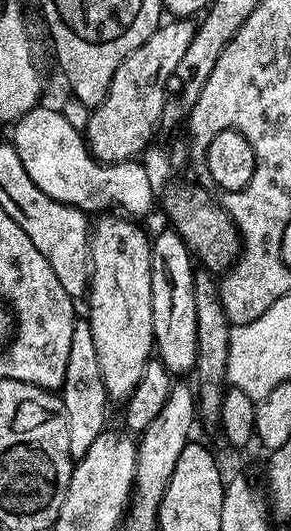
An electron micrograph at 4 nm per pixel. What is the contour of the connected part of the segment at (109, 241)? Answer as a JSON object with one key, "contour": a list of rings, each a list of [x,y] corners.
{"contour":[[[105,213],[100,216],[101,220],[94,222],[91,227],[89,237],[89,261],[92,264],[91,274],[89,276],[89,286],[87,288],[87,300],[89,299],[89,315],[87,321],[91,325],[91,337],[95,337],[95,353],[99,353],[99,369],[103,373],[103,385],[107,389],[110,400],[124,401],[135,389],[135,385],[139,385],[139,377],[143,377],[143,369],[149,364],[151,356],[154,354],[153,346],[153,314],[151,313],[151,246],[150,236],[145,236],[145,231],[140,227],[140,222],[134,221],[132,218],[126,217],[124,214],[109,215],[113,213]]]}

